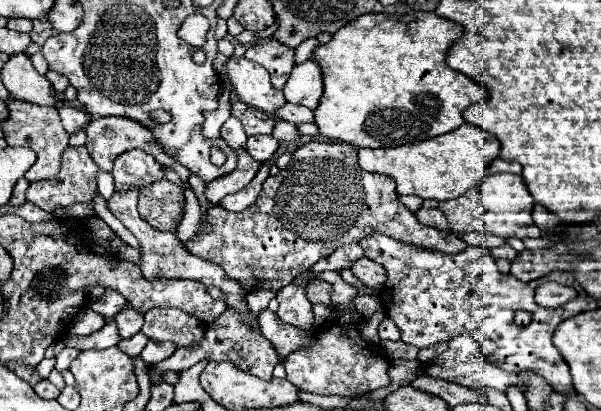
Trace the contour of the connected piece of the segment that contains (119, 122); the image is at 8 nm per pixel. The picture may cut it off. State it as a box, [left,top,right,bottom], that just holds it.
[87,116,189,182]

